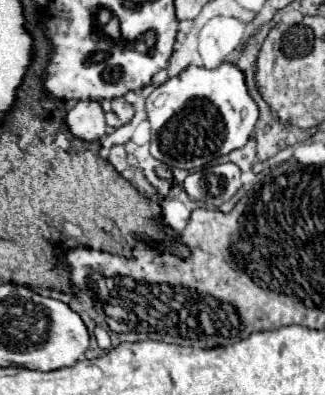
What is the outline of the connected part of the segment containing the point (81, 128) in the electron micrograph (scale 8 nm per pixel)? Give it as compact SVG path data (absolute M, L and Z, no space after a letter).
M83 100L83 102L73 104L65 120L67 120L69 132L85 142L103 140L103 136L107 134L105 112L101 104L95 100Z

